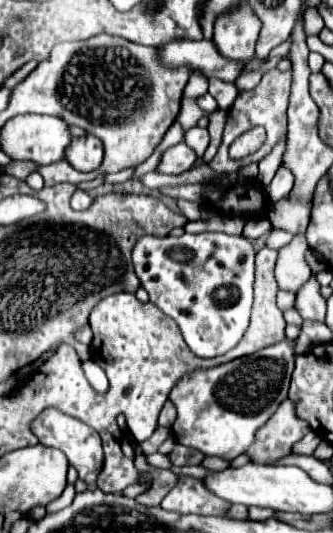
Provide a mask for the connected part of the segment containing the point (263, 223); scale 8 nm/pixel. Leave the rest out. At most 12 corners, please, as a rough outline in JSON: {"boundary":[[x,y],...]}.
{"boundary":[[266,216],[248,218],[242,236],[264,236],[272,224]]}

